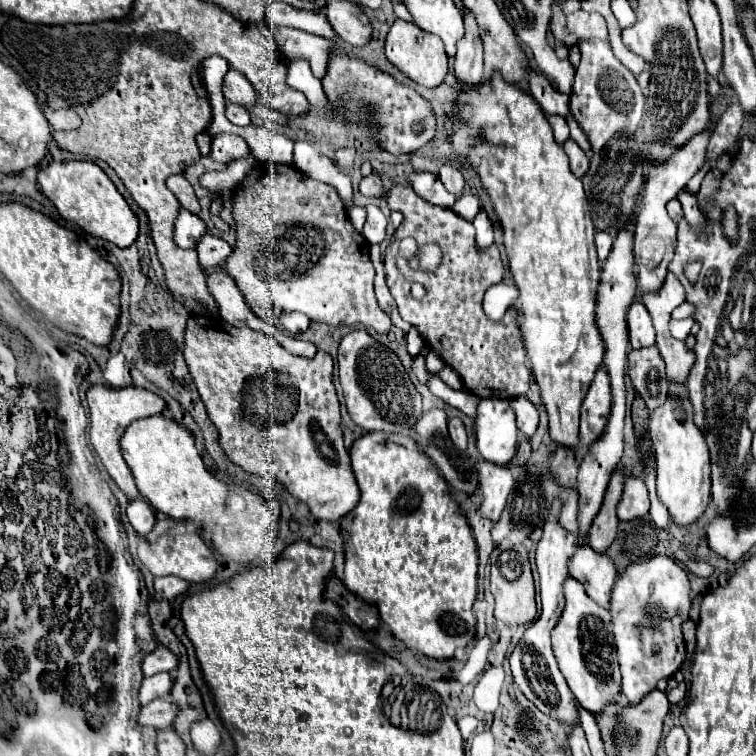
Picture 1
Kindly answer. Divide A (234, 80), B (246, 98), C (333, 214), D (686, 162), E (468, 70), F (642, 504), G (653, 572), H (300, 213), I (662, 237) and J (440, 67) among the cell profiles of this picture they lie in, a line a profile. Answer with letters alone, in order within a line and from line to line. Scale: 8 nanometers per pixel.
A B
C H
D I
E
F
G
J

